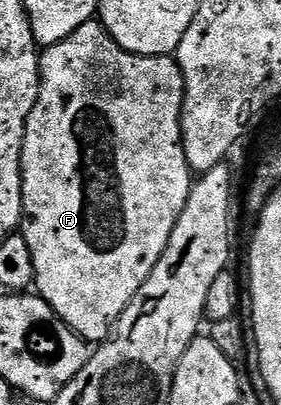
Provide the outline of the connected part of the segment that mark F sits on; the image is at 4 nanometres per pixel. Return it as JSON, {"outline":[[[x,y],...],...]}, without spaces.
{"outline":[[[100,19],[89,20],[75,34],[63,38],[63,42],[48,45],[40,53],[39,71],[41,85],[31,118],[27,118],[27,130],[23,138],[21,155],[21,181],[23,182],[23,235],[27,246],[31,246],[31,258],[35,262],[35,292],[53,307],[63,323],[85,340],[104,342],[110,339],[118,320],[127,306],[139,294],[143,282],[155,270],[163,250],[169,244],[171,230],[187,202],[195,183],[194,173],[187,162],[185,146],[181,141],[181,111],[185,98],[185,78],[173,56],[140,56],[131,54],[115,42]]]}

